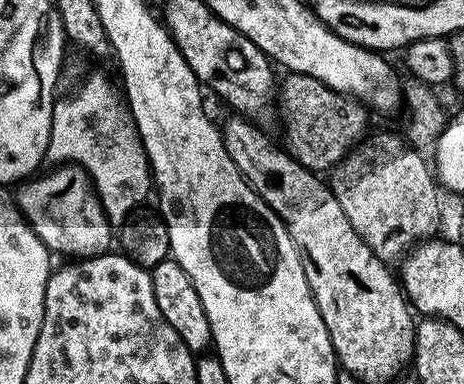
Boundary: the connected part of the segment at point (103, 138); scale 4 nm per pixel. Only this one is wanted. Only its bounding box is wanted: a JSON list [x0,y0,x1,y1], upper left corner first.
[47,74,153,228]

